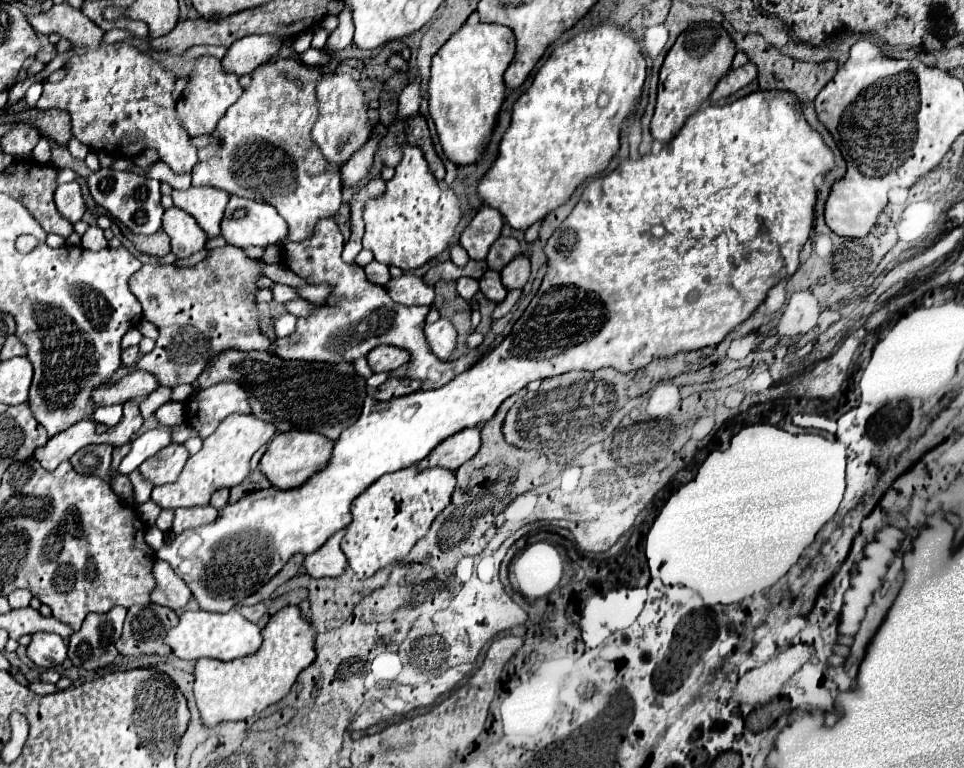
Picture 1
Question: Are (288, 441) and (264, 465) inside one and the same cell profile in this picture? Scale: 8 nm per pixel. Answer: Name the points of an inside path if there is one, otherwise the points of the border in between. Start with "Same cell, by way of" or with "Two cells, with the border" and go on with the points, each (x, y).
Same cell, by way of (278, 449)

